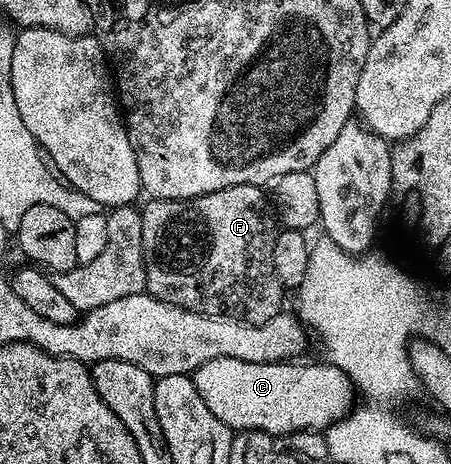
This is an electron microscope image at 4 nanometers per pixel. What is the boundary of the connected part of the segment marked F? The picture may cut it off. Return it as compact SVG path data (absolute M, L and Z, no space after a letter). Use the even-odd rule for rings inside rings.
M234 185L233 187L225 187L221 191L213 191L184 201L148 200L146 202L148 205L142 206L141 209L143 215L141 219L141 239L143 240L143 258L145 259L145 271L147 272L146 292L170 305L180 305L183 309L192 309L198 313L220 313L226 317L235 317L239 321L248 321L251 325L263 325L269 319L277 316L284 308L283 296L285 296L283 284L277 279L273 267L273 243L277 232L277 217L269 204L268 194L266 197L263 193L266 192L258 185Z

